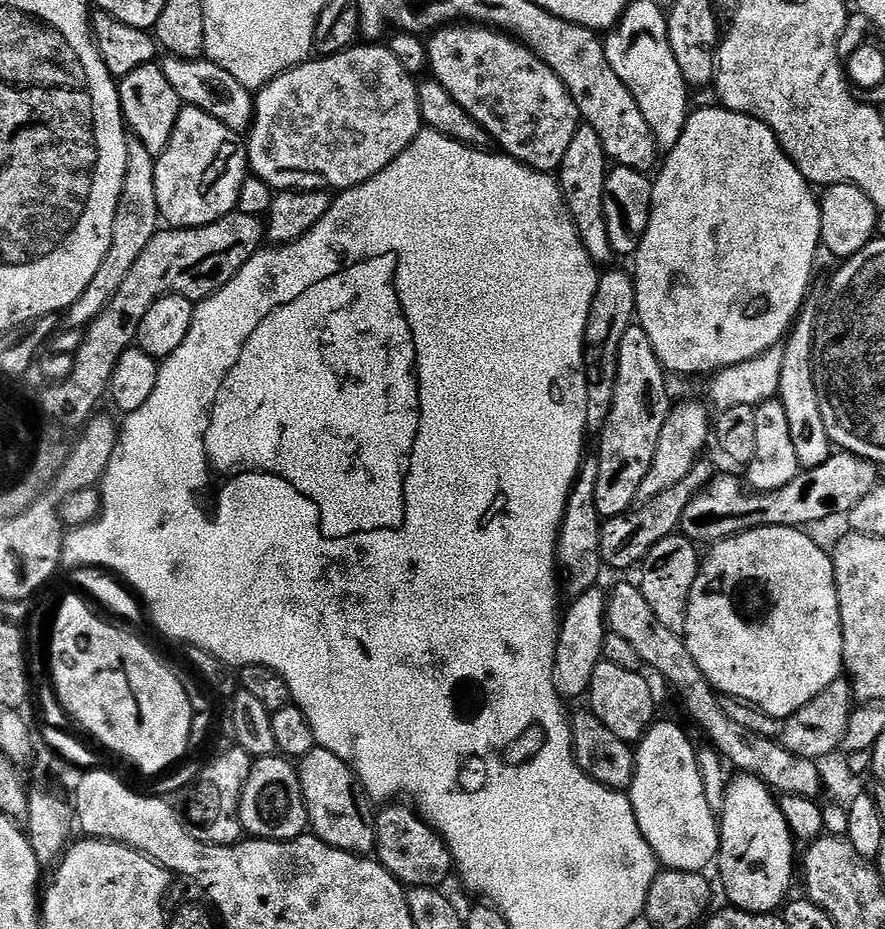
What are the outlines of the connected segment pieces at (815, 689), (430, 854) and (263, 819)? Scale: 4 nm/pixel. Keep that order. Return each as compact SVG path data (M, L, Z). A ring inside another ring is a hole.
M751 528L749 532L740 532L729 540L711 545L709 556L703 557L700 573L694 582L694 590L688 603L688 617L683 630L684 643L688 645L694 662L698 660L728 660L728 684L752 684L752 696L748 696L746 704L773 716L781 722L793 716L806 702L810 702L830 682L841 679L844 672L844 647L842 646L842 618L838 606L838 590L834 578L832 557L827 551L823 552L814 541L808 537L807 531L798 528Z
M392 802L376 812L375 859L392 877L408 888L440 888L454 872L448 843L420 819L415 807L404 802Z
M279 754L261 756L253 763L240 799L240 821L249 837L262 840L293 840L309 831L308 811L302 798L297 765Z

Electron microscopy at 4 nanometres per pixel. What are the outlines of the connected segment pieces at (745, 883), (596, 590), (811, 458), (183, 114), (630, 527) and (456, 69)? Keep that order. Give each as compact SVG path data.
M736 774L728 781L724 809L718 813L720 826L720 880L728 902L744 912L775 913L787 899L792 884L792 844L794 837L786 826L786 818L780 813L780 801L773 789L757 776Z
M597 586L575 597L569 608L567 605L560 622L560 637L556 640L556 669L552 673L558 694L568 702L579 696L581 699L587 693L592 674L602 663L608 615L608 597L602 589Z
M809 295L782 344L784 353L778 398L782 406L786 406L786 419L790 421L790 439L794 442L794 451L798 453L801 469L822 466L822 462L826 462L834 454L834 445L828 436L826 422L822 422L818 390L814 386L814 338L820 302L819 295Z
M181 107L174 134L156 162L156 193L163 223L173 228L201 228L213 224L218 218L229 216L236 211L238 190L242 190L242 182L249 172L248 154L237 133L202 110Z
M701 458L692 467L690 474L686 474L686 478L678 482L678 486L670 486L670 490L658 494L658 498L650 503L633 507L621 516L607 517L600 525L600 557L604 559L605 565L609 569L635 569L644 561L646 554L650 554L650 550L654 550L654 546L662 542L662 538L673 535L679 529L682 514L686 514L686 506L690 506L692 499L711 482L713 475L711 462L708 458Z
M452 22L437 28L427 37L428 67L431 75L482 126L489 137L501 144L503 151L513 160L535 168L537 172L555 173L560 167L562 158L566 158L566 150L574 138L574 130L581 124L580 112L576 108L574 98L566 90L566 86L542 62L542 58L534 55L519 40L494 28L485 28L471 22Z

